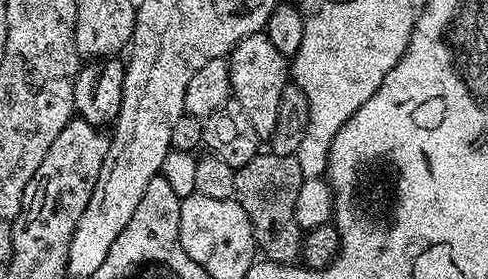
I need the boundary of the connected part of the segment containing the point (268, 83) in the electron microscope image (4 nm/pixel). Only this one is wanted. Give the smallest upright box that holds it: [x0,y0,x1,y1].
[228,33,288,139]

